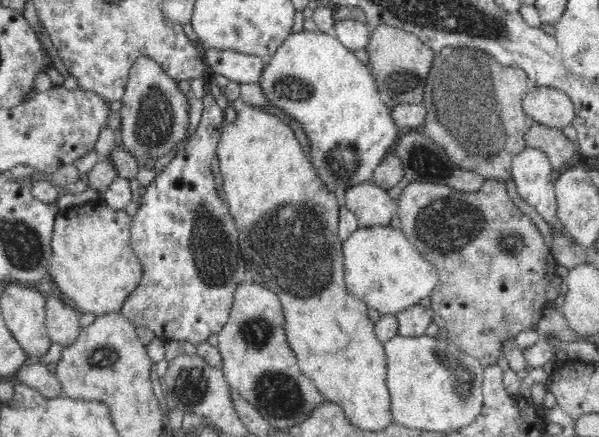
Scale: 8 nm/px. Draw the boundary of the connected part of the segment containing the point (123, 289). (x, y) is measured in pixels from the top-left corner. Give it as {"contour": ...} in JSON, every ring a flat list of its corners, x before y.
{"contour":[[102,200,85,203,59,211,56,216,51,239,52,255,49,259,48,274,66,297,74,301,83,313,101,316,120,312,124,301,138,287,142,279,142,263,131,246,130,210,114,210]]}

